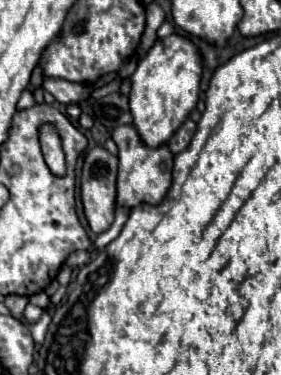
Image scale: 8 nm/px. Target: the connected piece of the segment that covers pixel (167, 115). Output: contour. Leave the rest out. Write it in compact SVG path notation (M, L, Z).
M170 34L150 48L150 52L140 60L136 72L132 74L130 88L130 114L132 126L136 128L142 144L148 148L158 148L168 142L168 138L182 126L192 108L196 108L202 76L202 58L198 48L184 36Z

